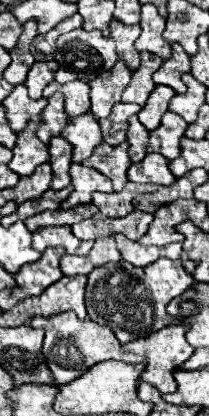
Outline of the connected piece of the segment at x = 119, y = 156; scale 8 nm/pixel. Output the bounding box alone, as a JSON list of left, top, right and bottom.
[83,141,131,191]

